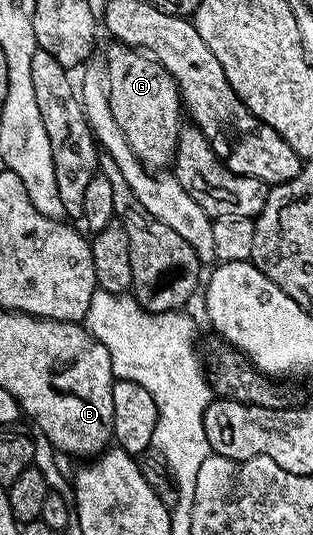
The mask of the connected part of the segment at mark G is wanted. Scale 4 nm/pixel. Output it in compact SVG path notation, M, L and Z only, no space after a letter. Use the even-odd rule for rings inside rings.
M117 42L111 45L106 52L104 75L106 88L110 91L112 118L116 118L120 131L124 138L128 138L128 146L132 146L132 152L140 163L151 170L169 169L174 163L181 120L184 120L178 85L145 51Z

